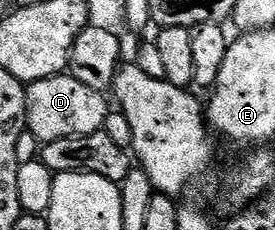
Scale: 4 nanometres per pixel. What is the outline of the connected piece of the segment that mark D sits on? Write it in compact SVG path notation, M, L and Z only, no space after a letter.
M69 74L37 80L26 90L26 128L42 144L56 142L56 138L76 138L103 131L106 115L112 111L106 99L103 93L84 86L84 82Z

